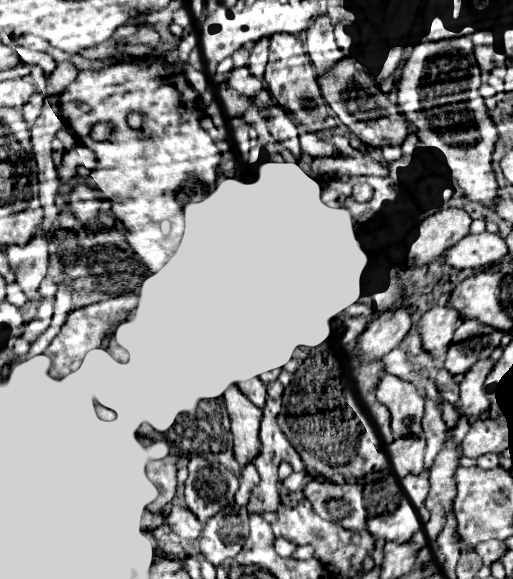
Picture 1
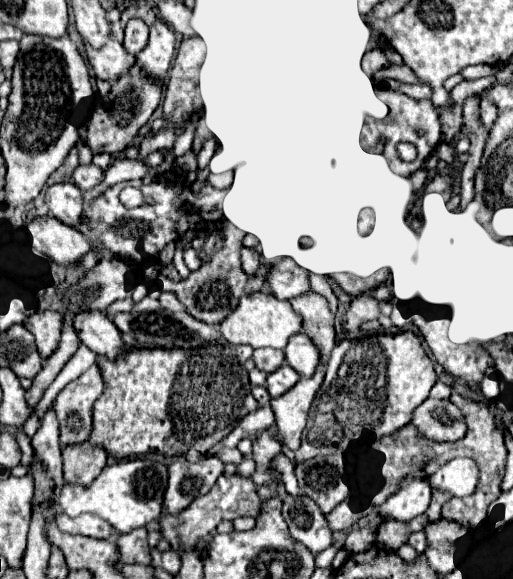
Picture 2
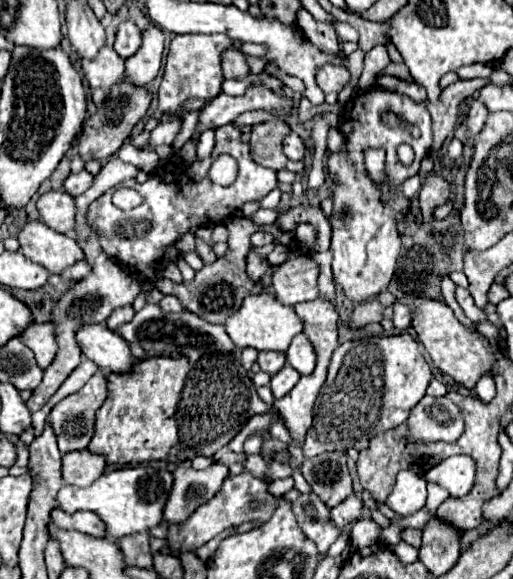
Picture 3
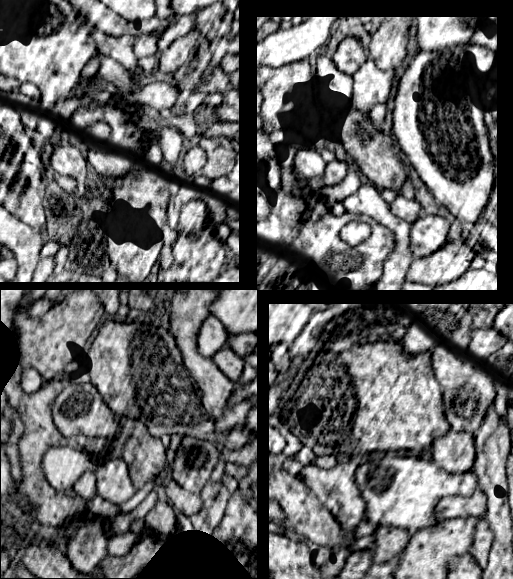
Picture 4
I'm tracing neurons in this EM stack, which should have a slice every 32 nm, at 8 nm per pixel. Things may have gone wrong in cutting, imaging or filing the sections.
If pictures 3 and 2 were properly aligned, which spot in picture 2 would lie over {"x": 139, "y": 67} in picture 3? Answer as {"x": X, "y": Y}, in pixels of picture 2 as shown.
{"x": 147, "y": 66}

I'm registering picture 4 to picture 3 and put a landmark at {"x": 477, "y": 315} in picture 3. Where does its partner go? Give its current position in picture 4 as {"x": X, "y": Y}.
{"x": 45, "y": 298}

